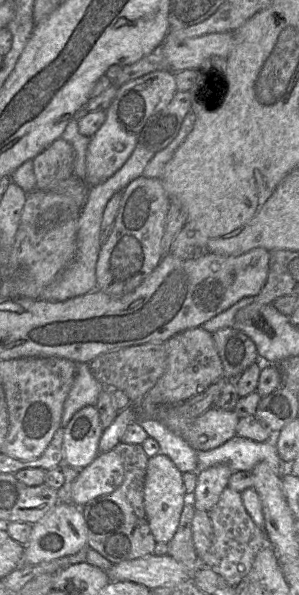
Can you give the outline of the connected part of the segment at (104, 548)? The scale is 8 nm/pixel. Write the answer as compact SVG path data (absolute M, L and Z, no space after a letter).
M119 443L114 449L123 461L124 481L115 491L81 507L87 526L87 546L111 563L153 554L156 541L148 524L144 506L144 486L149 457L141 444Z

